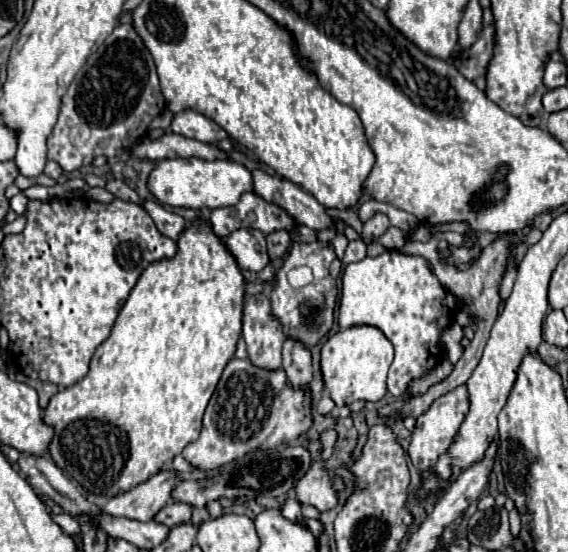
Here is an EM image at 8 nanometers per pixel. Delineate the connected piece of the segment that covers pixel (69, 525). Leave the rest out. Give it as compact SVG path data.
M52 514L52 518L54 518L54 522L62 528L64 534L68 534L68 536L72 536L72 534L80 534L80 526L78 526L78 522L74 522L72 516L68 516L68 514L60 514L60 516Z

